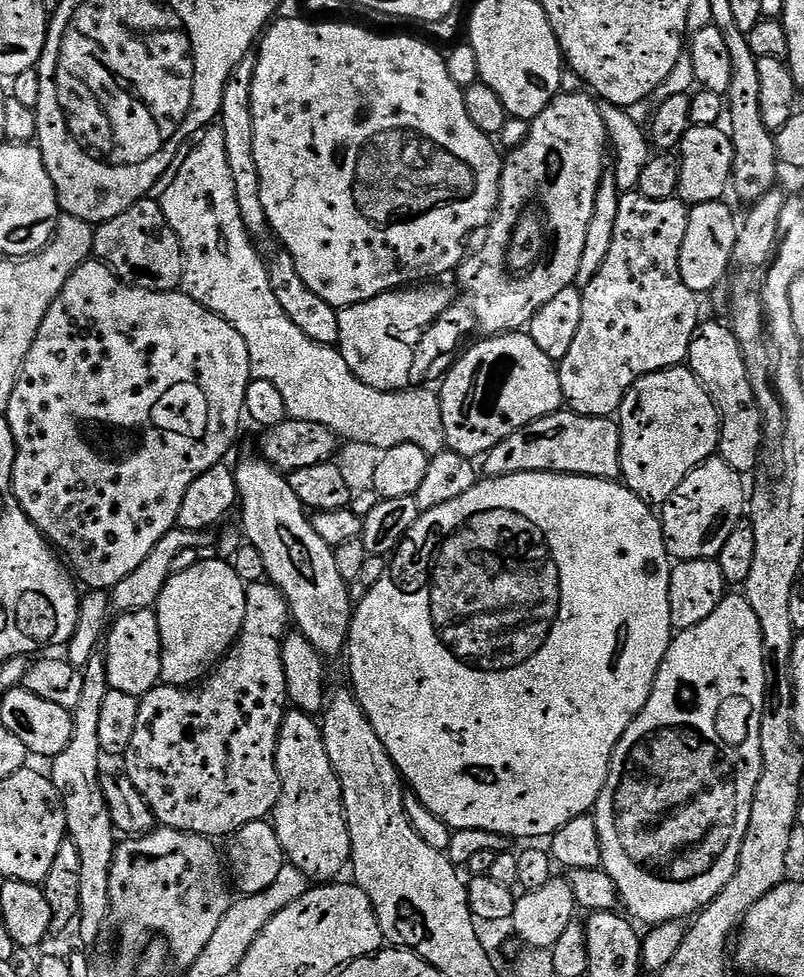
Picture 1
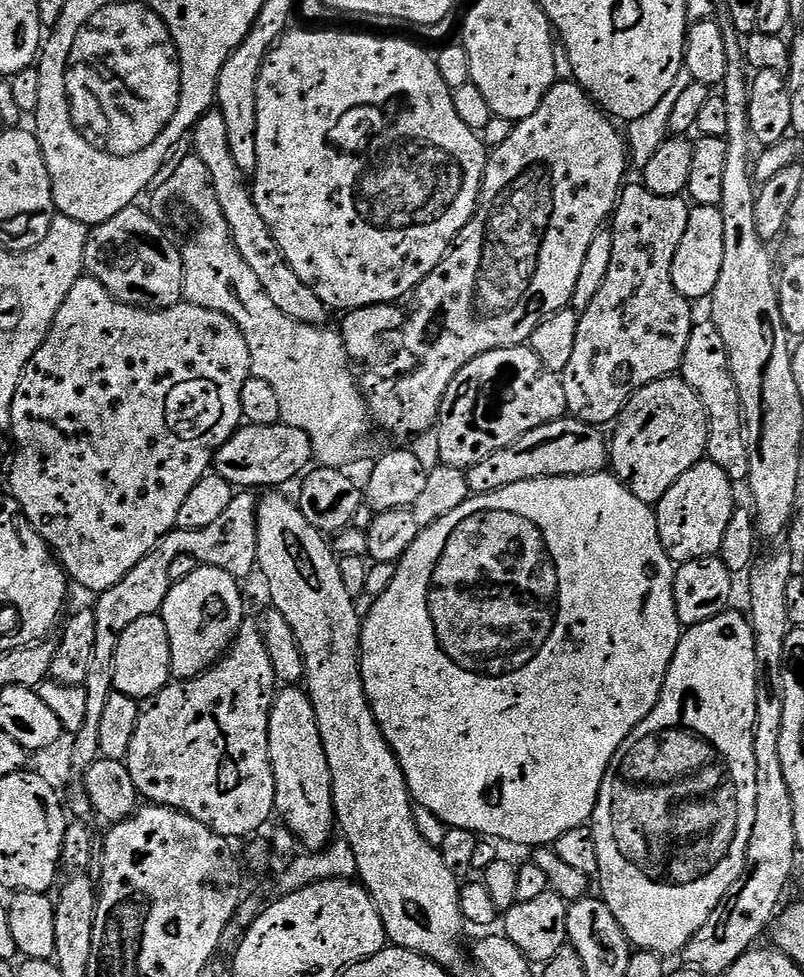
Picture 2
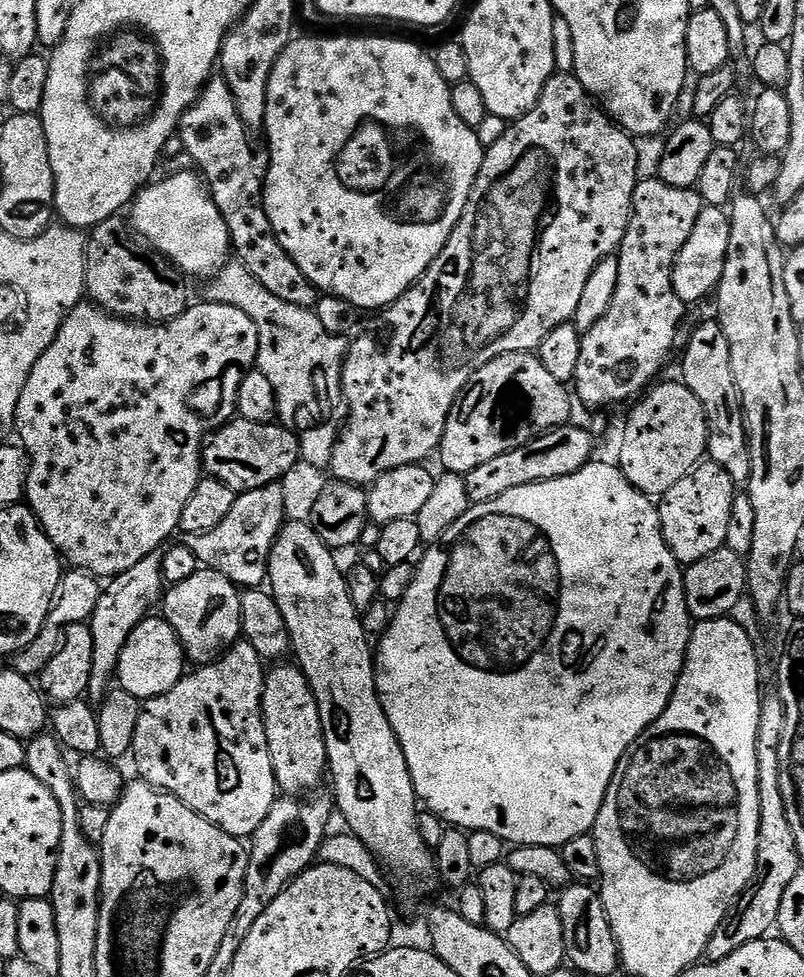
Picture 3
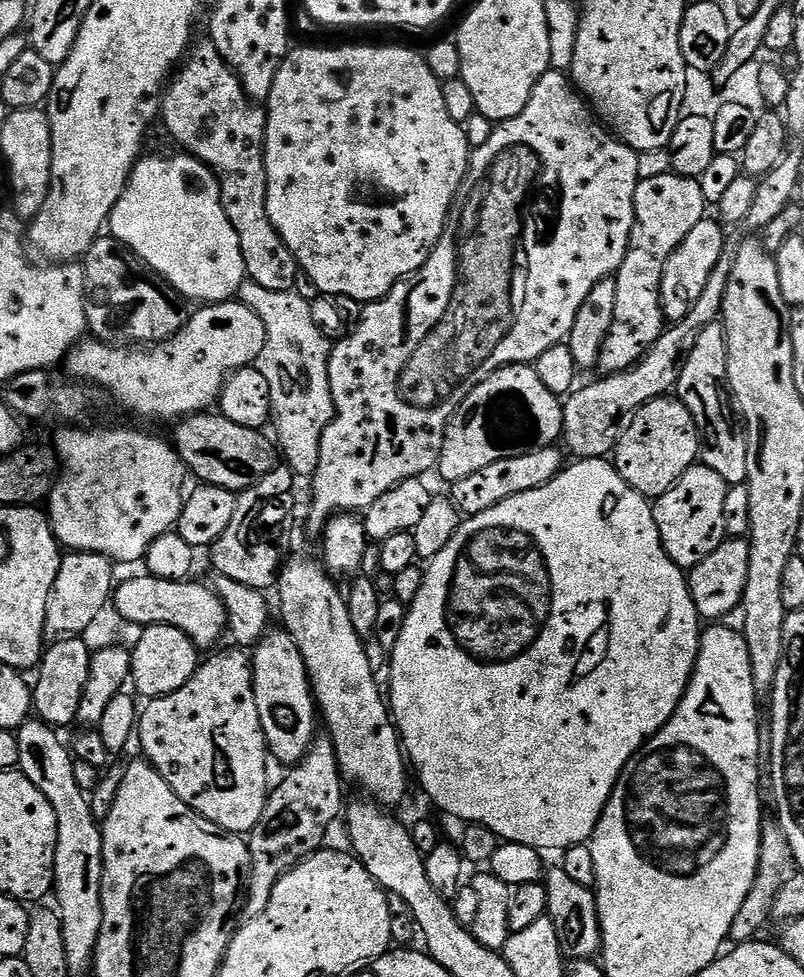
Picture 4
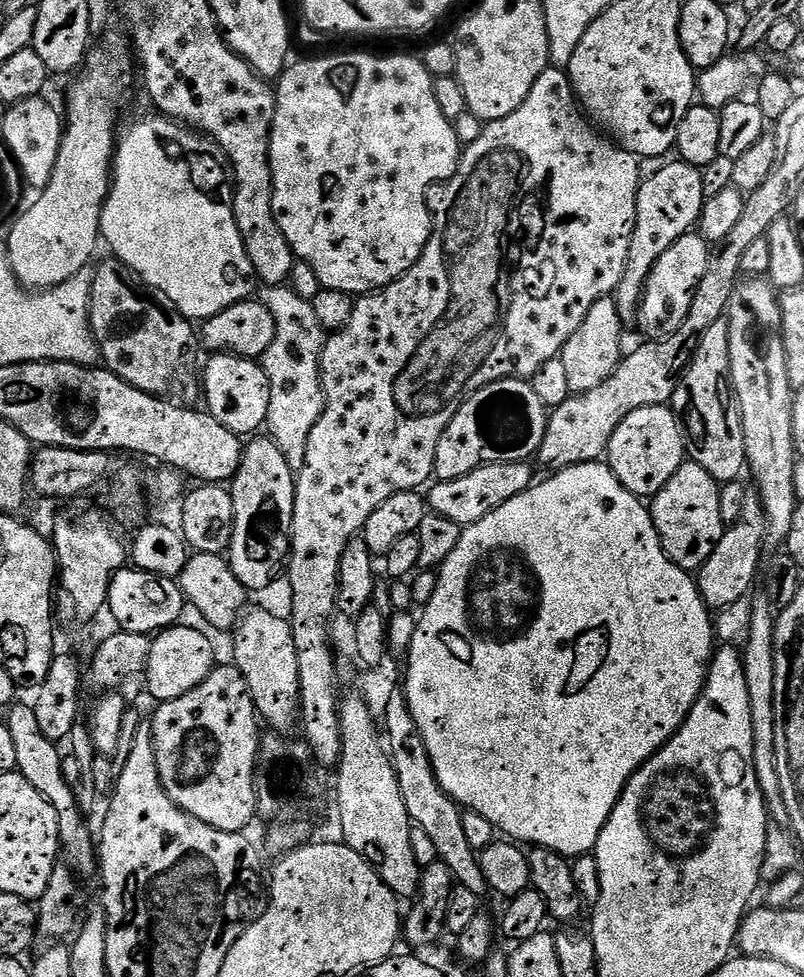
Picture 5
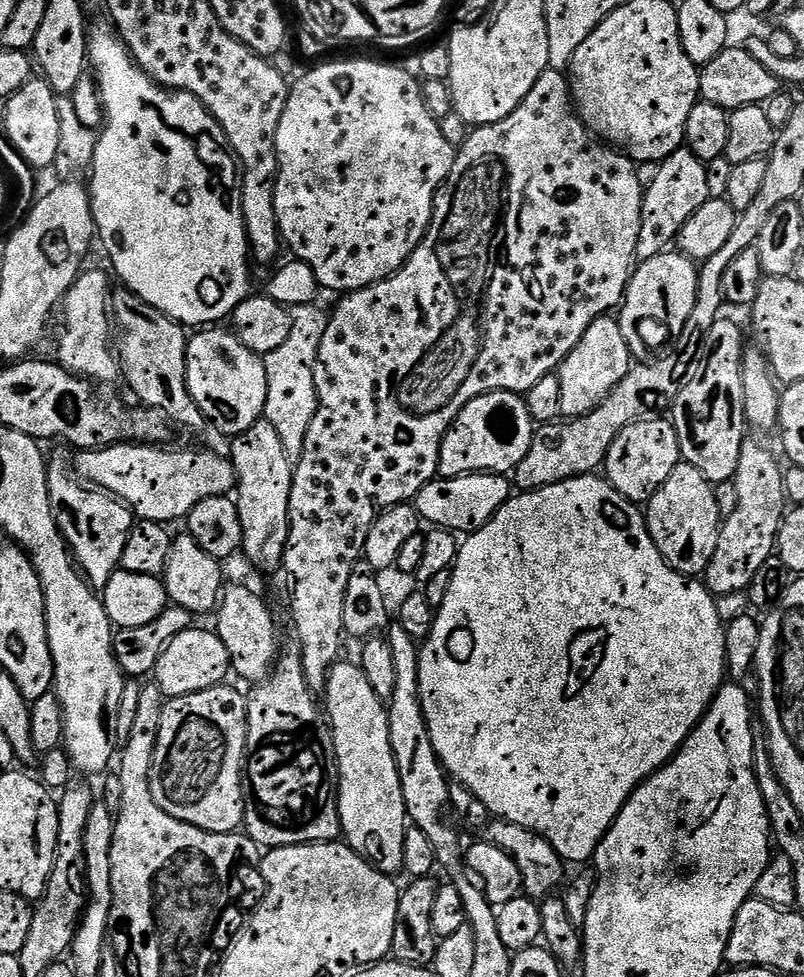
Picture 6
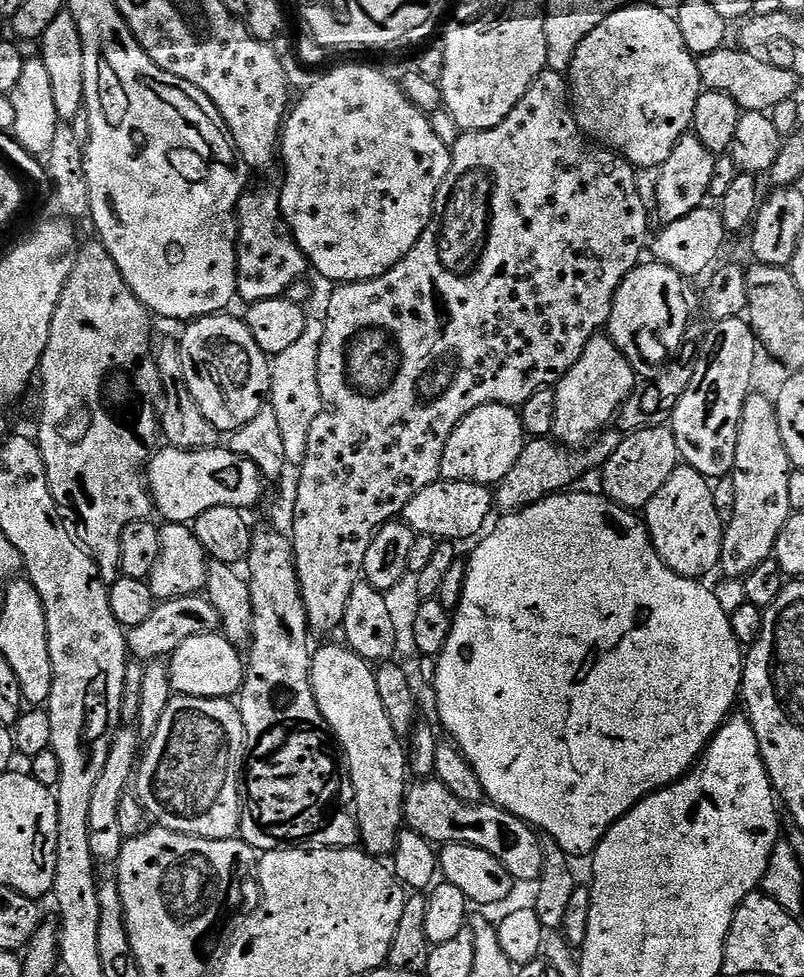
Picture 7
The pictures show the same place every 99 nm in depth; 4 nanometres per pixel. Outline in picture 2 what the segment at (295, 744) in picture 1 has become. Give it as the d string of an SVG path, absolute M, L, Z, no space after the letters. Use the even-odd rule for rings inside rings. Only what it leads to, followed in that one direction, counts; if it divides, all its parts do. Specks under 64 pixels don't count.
M284 686L277 691L268 723L268 753L274 774L275 815L284 819L281 820L283 827L305 849L328 847L338 828L330 762L326 762L326 750L322 746L312 700L303 687Z

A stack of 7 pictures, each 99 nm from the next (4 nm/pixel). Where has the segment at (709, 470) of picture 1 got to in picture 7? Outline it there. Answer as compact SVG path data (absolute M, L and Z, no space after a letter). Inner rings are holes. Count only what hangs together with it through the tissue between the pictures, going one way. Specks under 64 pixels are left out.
M686 463L676 467L674 474L666 478L666 486L650 498L648 507L643 509L642 519L648 526L656 553L679 576L704 578L707 572L715 573L719 569L726 522L714 507L712 484L698 470Z

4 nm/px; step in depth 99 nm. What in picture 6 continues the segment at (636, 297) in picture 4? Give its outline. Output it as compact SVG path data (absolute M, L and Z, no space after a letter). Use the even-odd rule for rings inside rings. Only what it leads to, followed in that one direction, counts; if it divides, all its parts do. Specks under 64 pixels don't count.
M682 146L674 154L659 161L660 169L654 182L644 190L642 202L642 222L638 230L637 261L649 260L658 254L669 251L677 243L682 226L690 222L694 210L708 199L708 166L707 163Z

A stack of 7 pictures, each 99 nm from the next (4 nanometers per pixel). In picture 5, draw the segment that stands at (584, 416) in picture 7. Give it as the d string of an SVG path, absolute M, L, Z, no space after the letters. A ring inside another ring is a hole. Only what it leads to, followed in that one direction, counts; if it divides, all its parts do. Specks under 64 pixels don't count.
M615 295L600 296L598 302L594 302L594 306L586 310L586 318L582 318L582 326L578 326L574 334L570 334L566 346L558 357L566 366L566 375L573 394L594 390L594 386L602 386L602 382L606 382L606 378L614 374L625 351L624 331L626 325L620 319Z

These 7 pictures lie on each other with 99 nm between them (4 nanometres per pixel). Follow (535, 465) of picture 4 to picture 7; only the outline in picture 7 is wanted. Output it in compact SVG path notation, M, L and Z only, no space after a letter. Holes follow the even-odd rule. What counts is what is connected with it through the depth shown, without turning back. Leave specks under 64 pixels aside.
M441 478L426 486L426 490L418 490L418 494L410 498L404 507L402 520L421 536L434 536L444 542L461 542L467 536L479 537L489 523L488 515L491 512L494 512L494 492L489 485L476 484L472 480Z

